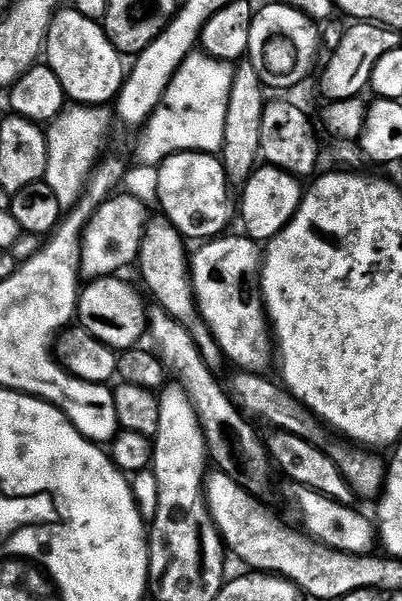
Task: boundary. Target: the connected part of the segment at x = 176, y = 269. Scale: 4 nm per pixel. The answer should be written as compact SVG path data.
M164 217L157 218L151 218L147 222L146 232L142 238L142 248L137 257L137 262L142 263L142 275L149 289L159 298L156 299L157 304L168 309L185 324L192 333L206 364L212 368L217 368L218 362L223 362L224 354L218 348L214 334L208 329L202 316L198 314L198 305L194 302L194 285L190 281L188 251L186 255L187 240Z

